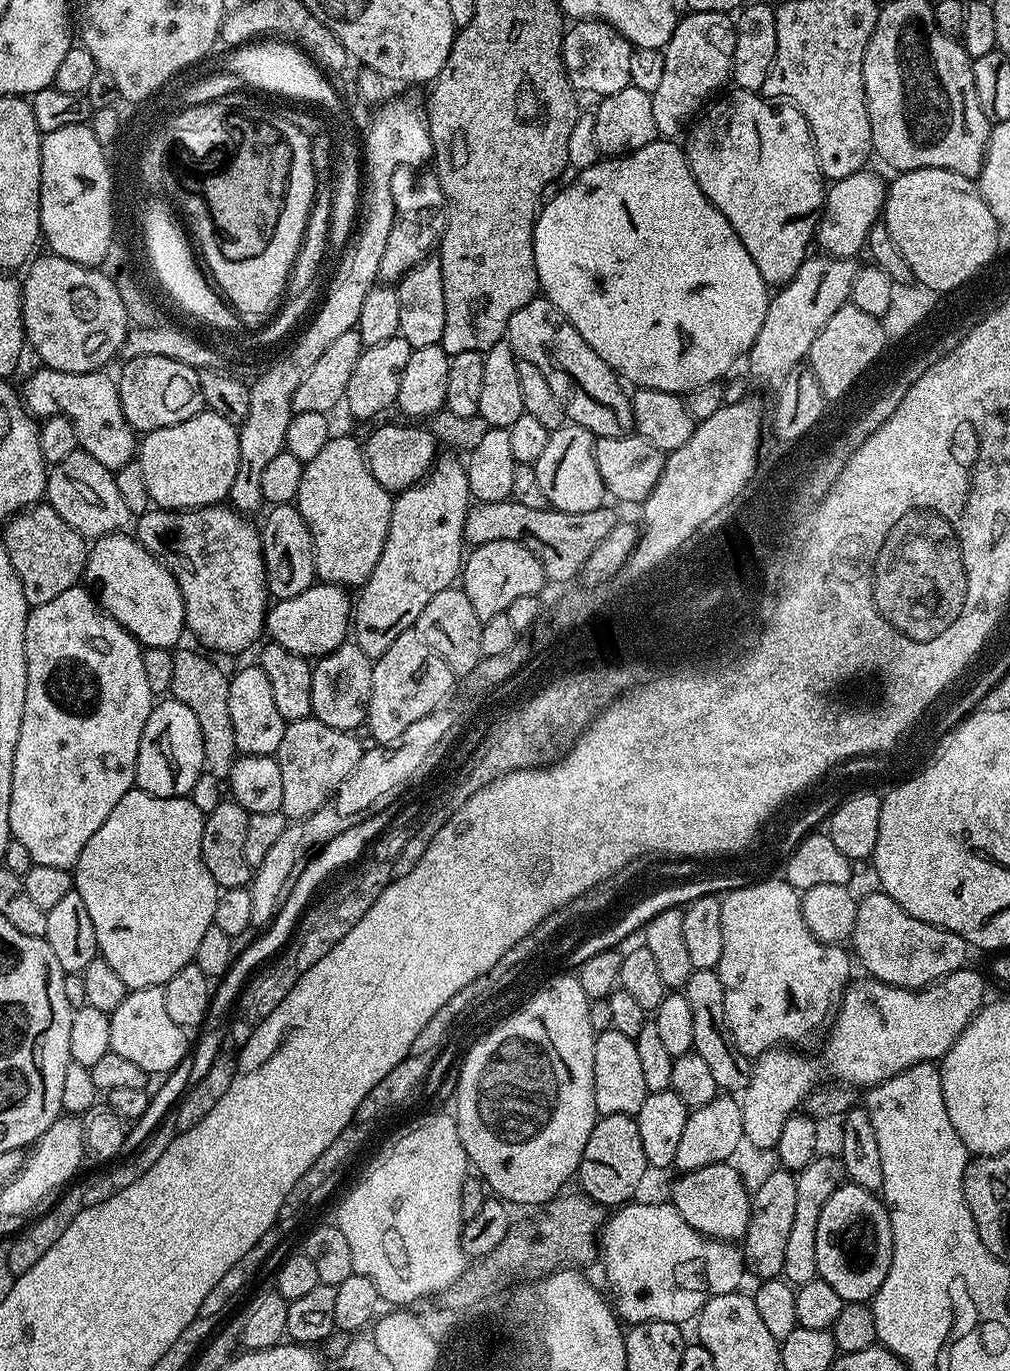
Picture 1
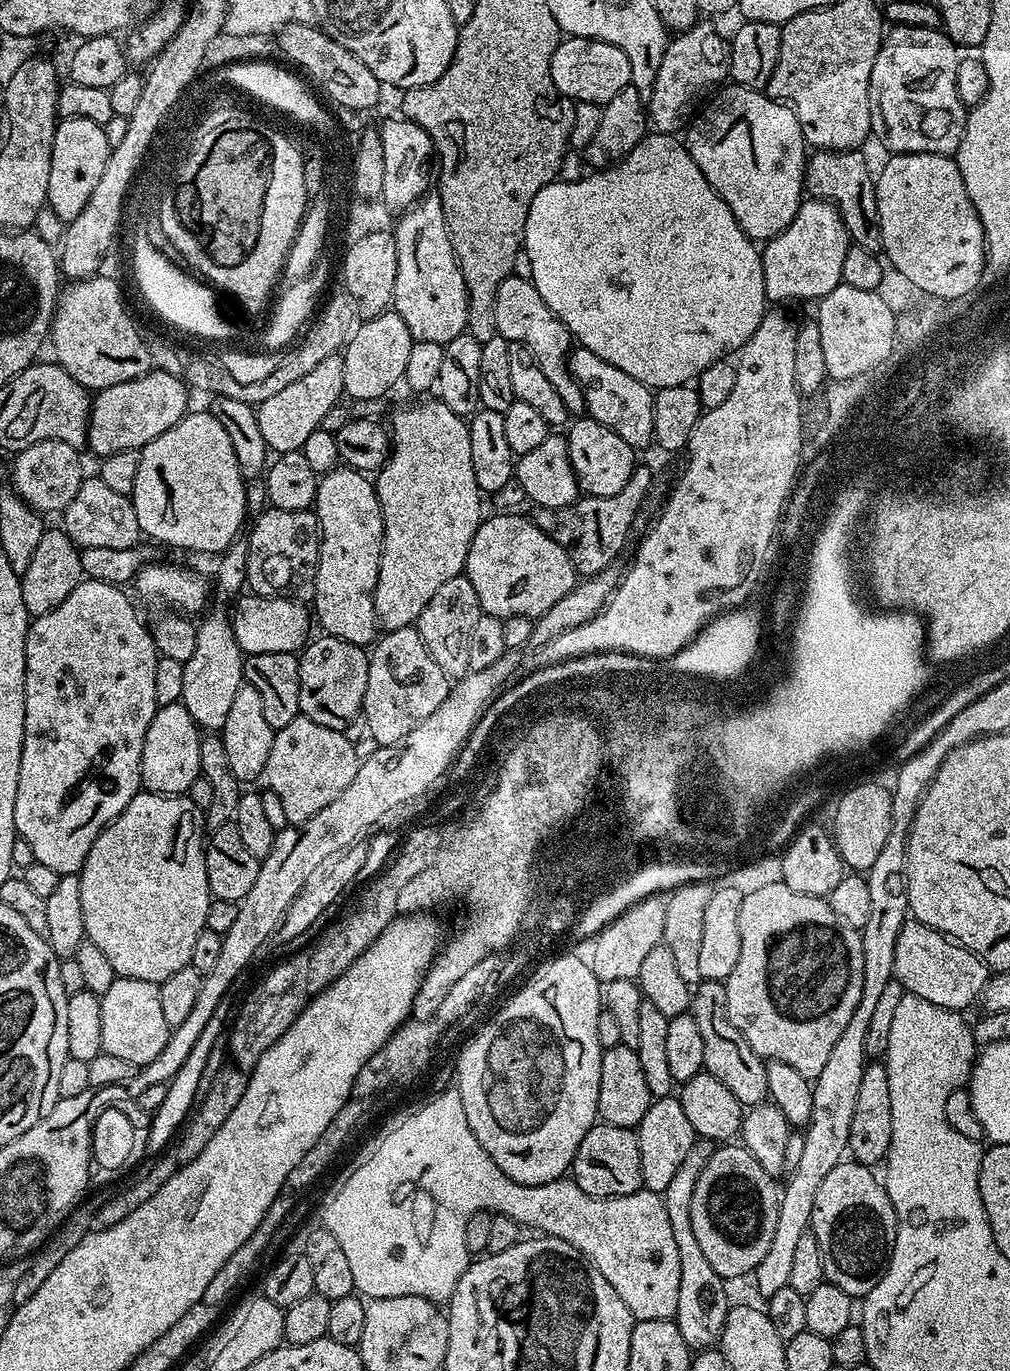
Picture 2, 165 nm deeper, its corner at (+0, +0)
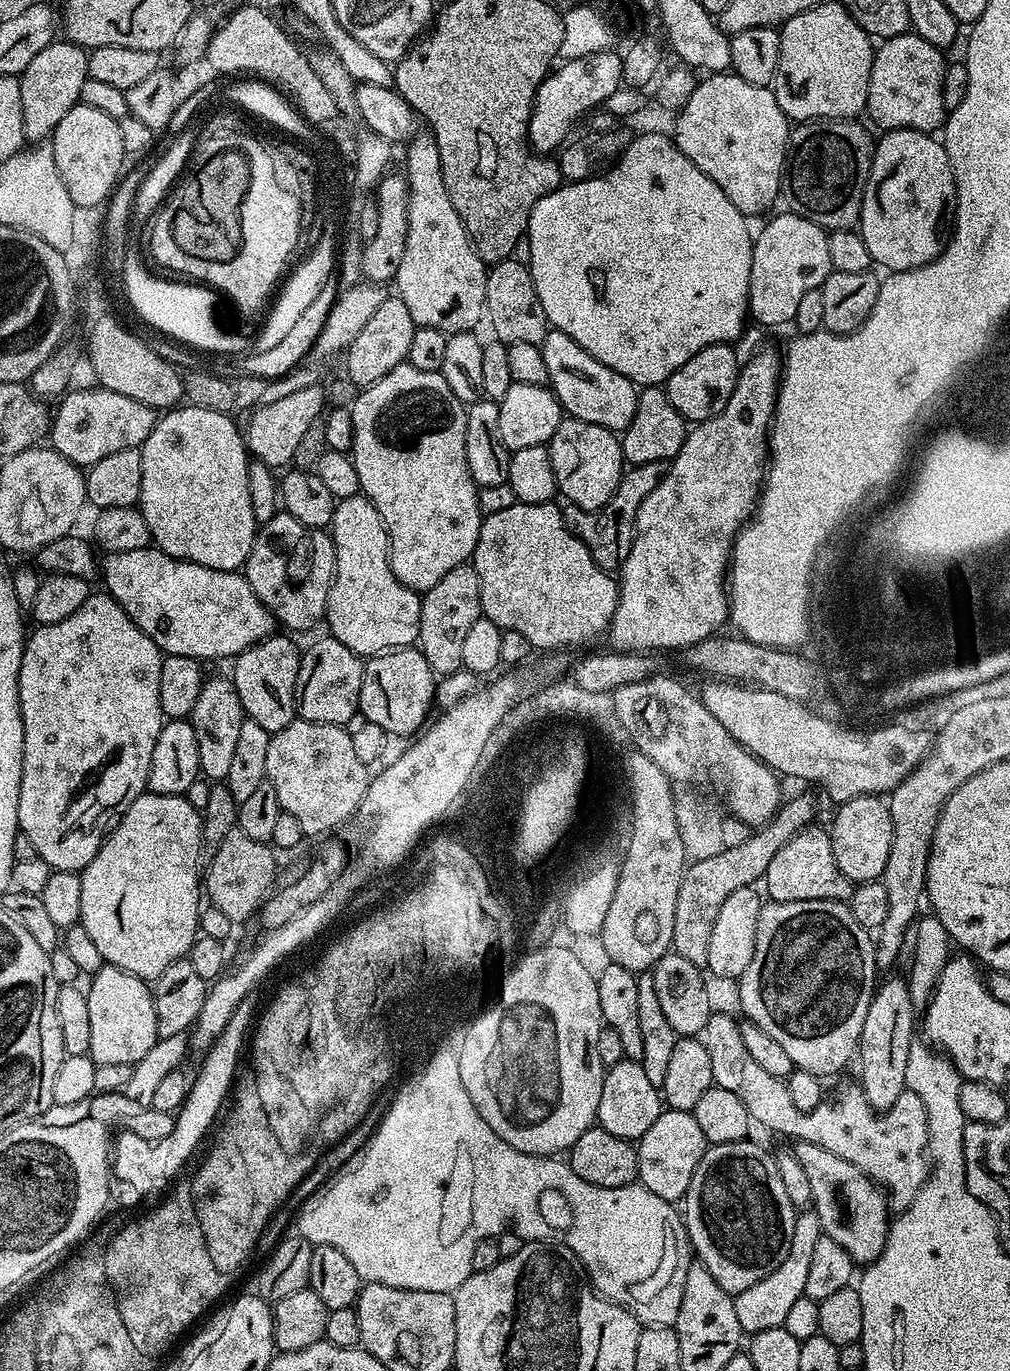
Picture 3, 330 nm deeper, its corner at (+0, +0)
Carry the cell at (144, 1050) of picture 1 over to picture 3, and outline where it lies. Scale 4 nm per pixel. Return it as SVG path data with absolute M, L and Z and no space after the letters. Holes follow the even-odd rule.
M105 964L91 973L92 985L86 995L90 1006L90 1050L88 1055L97 1064L122 1062L139 1065L151 1057L157 1043L156 1015L152 988L134 974L112 964Z

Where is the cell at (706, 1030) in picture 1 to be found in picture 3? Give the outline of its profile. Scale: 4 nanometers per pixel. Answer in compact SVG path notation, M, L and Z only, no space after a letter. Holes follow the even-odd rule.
M720 1010L713 1011L712 1017L706 1022L698 1038L706 1046L706 1054L710 1054L713 1085L722 1090L730 1090L730 1094L738 1094L738 1099L742 1102L742 1106L746 1106L749 1121L753 1125L761 1124L762 1127L769 1128L780 1136L793 1136L793 1141L822 1146L822 1150L830 1150L830 1154L838 1154L838 1158L846 1158L846 1162L858 1166L862 1174L866 1174L876 1181L881 1189L886 1190L887 1199L897 1213L904 1213L914 1202L914 1198L920 1193L930 1175L928 1119L926 1106L922 1106L922 1098L918 1094L906 1090L887 1112L879 1113L866 1098L859 1083L852 1082L845 1088L837 1090L832 1104L830 1100L819 1104L812 1112L803 1112L798 1110L798 1106L794 1106L794 1098L790 1098L787 1083L779 1076L766 1074L766 1070L762 1070L762 1066L758 1066L754 1058L750 1058L750 1050L746 1050L746 1042L742 1042L740 1024L734 1017L727 1016Z

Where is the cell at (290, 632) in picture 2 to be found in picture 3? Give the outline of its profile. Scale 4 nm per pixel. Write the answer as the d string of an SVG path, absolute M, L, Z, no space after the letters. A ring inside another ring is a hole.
M155 546L107 553L102 560L102 580L103 576L103 587L108 595L115 598L131 620L136 621L138 630L149 636L161 653L169 656L189 656L201 662L224 660L227 656L235 658L259 640L273 635L278 628L272 611L256 597L248 579L239 571L210 570L210 566L175 560Z

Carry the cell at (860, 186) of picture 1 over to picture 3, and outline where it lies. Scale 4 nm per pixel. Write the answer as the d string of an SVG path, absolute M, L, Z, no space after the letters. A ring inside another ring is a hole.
M784 210L761 232L757 231L752 245L748 310L751 319L772 328L775 324L791 325L802 303L802 294L823 288L832 271L828 232L798 214Z

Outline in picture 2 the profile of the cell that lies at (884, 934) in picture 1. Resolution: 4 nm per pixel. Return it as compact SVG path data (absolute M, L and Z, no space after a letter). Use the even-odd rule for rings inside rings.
M909 918L904 921L894 946L892 975L907 995L926 998L926 1002L934 1002L934 1006L963 1013L964 1008L983 997L990 969L979 956L955 940L948 939L943 932Z

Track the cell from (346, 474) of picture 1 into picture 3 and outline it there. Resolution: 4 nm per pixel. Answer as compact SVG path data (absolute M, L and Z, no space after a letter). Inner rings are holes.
M357 494L345 500L336 500L330 535L336 551L336 573L332 575L326 613L330 635L361 658L371 658L379 656L381 652L391 652L393 648L415 645L420 639L422 596L414 589L402 586L402 582L394 578L394 570L388 561L388 530L367 496Z

